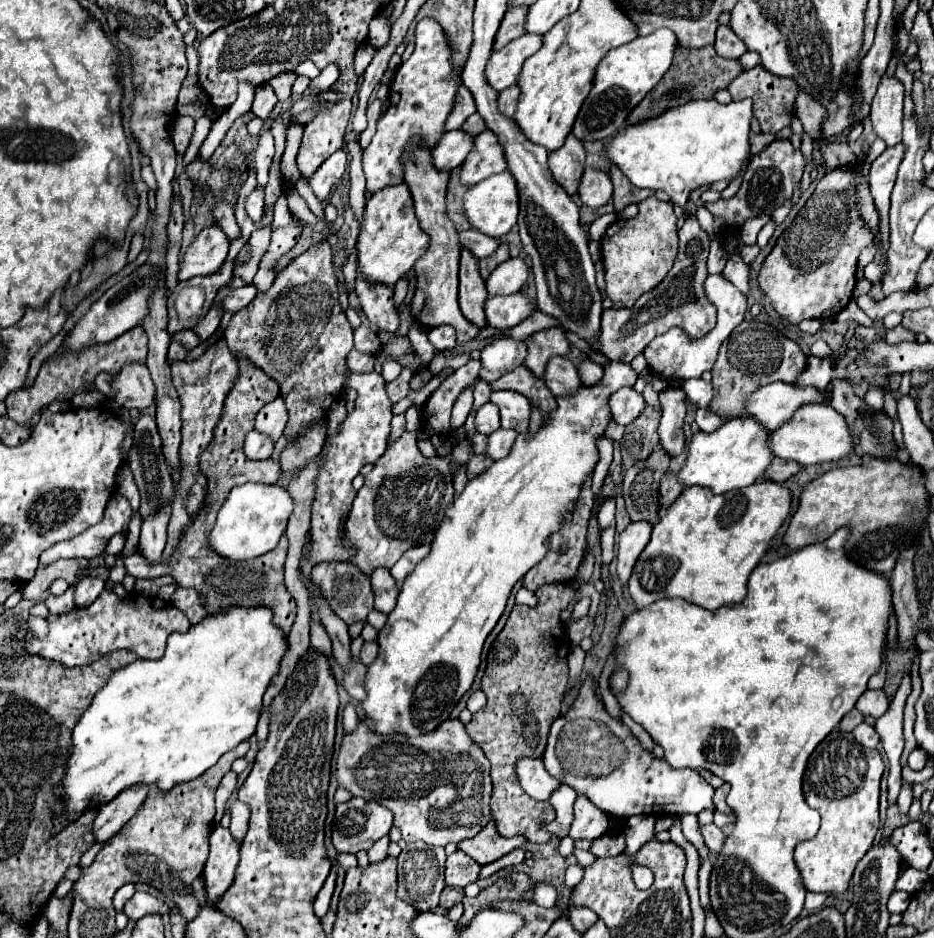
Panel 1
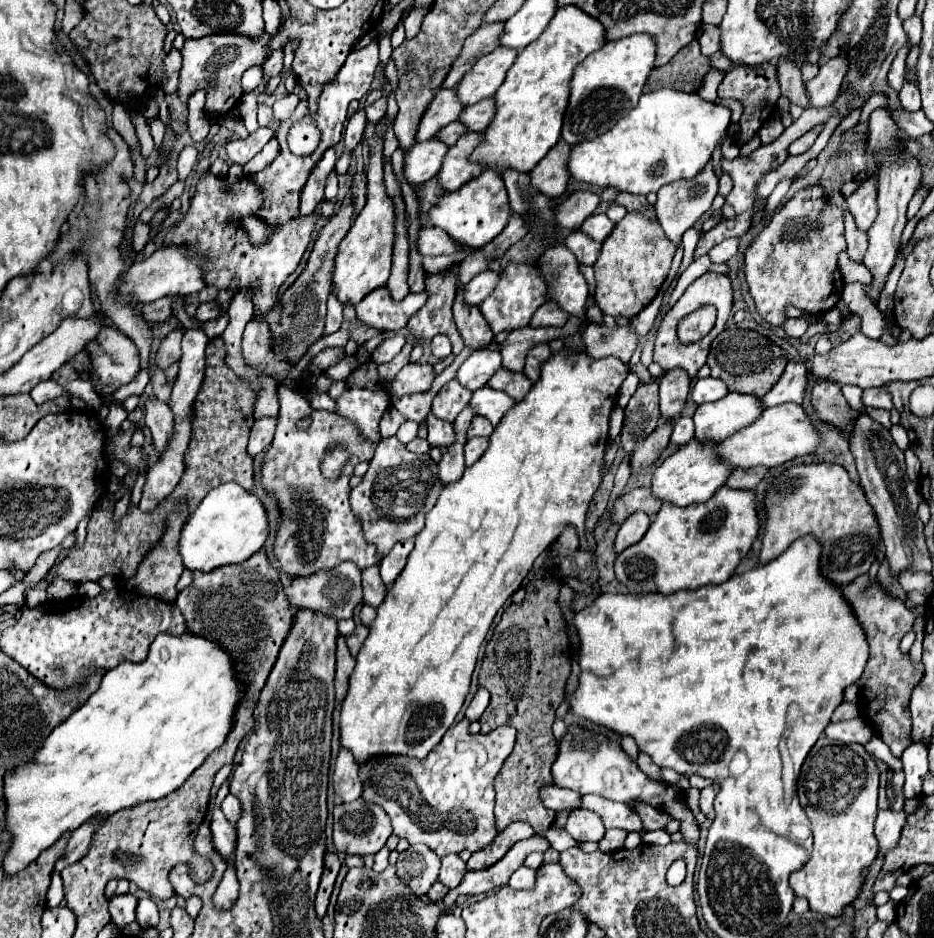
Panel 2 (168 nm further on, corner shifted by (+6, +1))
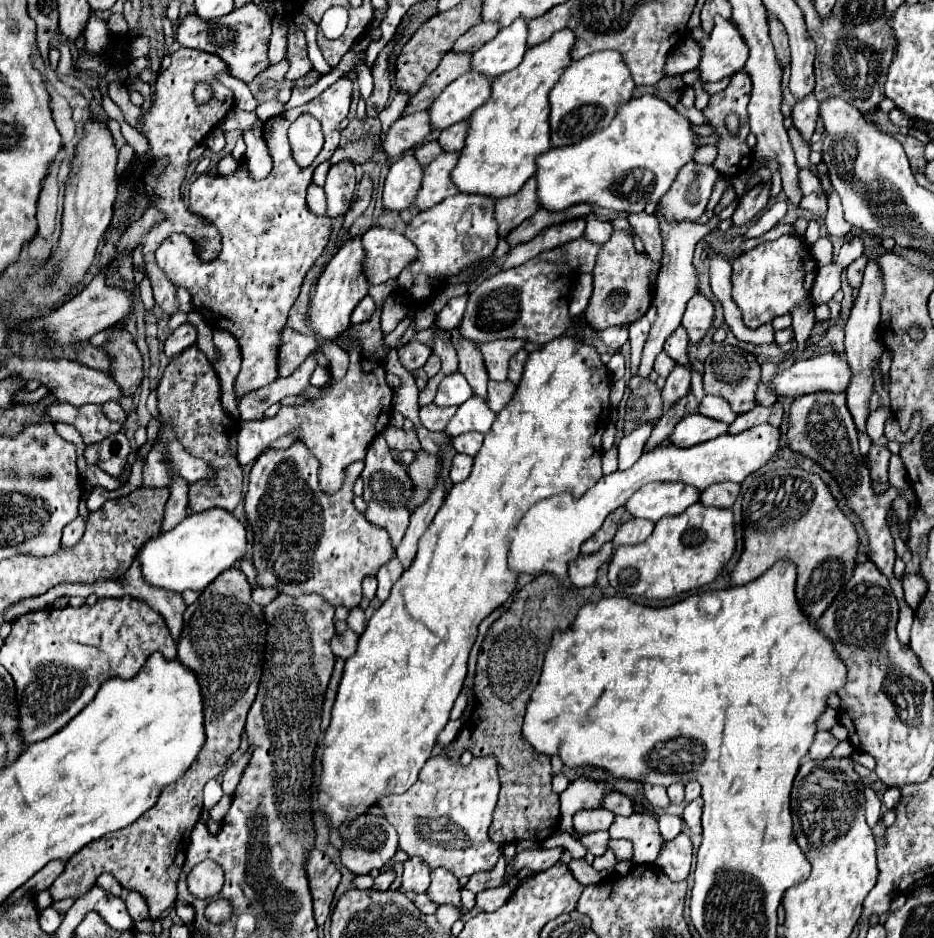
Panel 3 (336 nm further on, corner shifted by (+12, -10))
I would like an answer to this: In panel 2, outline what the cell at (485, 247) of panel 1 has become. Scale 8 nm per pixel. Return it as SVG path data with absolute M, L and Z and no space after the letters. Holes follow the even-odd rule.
M422 226L416 238L416 250L422 256L440 256L440 254L454 254L460 246L444 232L436 230L436 226Z

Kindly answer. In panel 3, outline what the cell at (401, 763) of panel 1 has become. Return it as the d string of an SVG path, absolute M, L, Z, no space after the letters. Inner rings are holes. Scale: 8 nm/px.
M440 753L426 761L418 781L406 793L384 795L376 803L376 807L380 807L384 811L384 817L396 827L400 837L398 847L406 851L408 857L420 857L430 869L444 867L452 871L456 877L464 877L464 875L470 877L472 873L492 869L492 865L496 865L502 853L502 845L496 845L488 837L498 791L500 791L500 779L498 779L498 761L494 755L474 757L470 765L462 765L458 759Z

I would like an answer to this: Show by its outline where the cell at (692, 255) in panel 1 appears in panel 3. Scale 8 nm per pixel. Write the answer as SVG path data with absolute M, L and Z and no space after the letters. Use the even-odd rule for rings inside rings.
M760 183L754 189L750 189L744 197L740 197L736 211L732 215L732 225L734 227L744 227L748 221L752 221L754 215L758 215L770 197L770 183Z

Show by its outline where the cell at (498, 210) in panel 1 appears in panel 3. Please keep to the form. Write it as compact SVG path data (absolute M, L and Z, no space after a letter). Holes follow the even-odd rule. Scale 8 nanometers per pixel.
M458 193L426 211L420 211L410 221L404 235L408 235L408 239L418 247L418 257L408 265L408 269L404 269L404 273L398 275L398 283L404 297L414 307L420 307L422 301L428 301L438 285L446 283L448 277L494 253L500 239L494 217L494 199L478 193Z

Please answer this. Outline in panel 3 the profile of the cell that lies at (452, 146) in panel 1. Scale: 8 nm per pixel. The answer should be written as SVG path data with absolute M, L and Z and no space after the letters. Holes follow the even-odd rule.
M404 155L402 159L398 159L386 175L386 185L382 193L384 207L388 211L406 209L416 199L422 187L422 177L424 167L416 161L414 155Z

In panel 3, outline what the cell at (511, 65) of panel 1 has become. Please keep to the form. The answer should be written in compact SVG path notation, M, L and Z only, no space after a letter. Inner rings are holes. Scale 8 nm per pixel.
M468 71L466 75L452 81L432 103L430 121L436 129L446 129L462 119L468 119L478 107L490 99L492 79L482 73Z

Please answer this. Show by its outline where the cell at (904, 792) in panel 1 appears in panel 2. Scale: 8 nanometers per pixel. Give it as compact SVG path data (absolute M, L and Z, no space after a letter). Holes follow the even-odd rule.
M874 736L870 742L866 742L864 748L870 750L870 754L872 754L876 760L884 762L888 768L892 768L892 770L900 770L900 768L903 768L902 762L900 762L898 758L892 756L890 748L888 748L888 746L878 738L878 736Z

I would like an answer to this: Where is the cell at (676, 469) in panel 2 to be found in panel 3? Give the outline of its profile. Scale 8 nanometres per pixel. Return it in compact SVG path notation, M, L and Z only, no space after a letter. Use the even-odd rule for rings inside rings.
M656 481L636 491L628 499L626 509L634 517L650 519L656 523L662 517L682 515L698 499L700 491L692 485L684 485L682 481Z

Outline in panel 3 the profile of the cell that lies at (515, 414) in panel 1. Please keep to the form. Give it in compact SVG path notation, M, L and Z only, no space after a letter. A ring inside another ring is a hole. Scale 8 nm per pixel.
M474 395L474 397L470 397L466 403L462 403L458 407L456 415L448 423L446 433L450 437L456 437L456 435L468 433L468 431L486 433L492 427L494 419L496 419L496 413L490 411L490 407L486 405L486 399Z

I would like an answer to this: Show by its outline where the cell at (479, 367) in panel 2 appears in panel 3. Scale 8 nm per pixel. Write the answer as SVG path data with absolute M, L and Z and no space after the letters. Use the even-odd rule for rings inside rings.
M456 371L456 373L448 375L446 379L442 379L434 403L440 405L440 407L462 405L462 403L468 401L472 395L474 395L474 393L472 393L472 387L470 387L470 383L466 381L466 377L464 377L460 371Z

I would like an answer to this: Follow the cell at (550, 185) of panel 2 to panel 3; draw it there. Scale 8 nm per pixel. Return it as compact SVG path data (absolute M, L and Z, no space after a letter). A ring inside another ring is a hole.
M530 177L516 195L500 197L494 203L500 237L506 237L508 231L518 227L524 219L532 217L540 209L540 201L536 197L536 177Z

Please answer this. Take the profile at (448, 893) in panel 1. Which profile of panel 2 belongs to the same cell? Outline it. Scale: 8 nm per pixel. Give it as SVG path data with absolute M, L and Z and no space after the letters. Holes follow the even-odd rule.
M434 882L434 886L428 890L426 896L428 896L430 902L440 902L446 894L448 894L448 888L442 882Z

